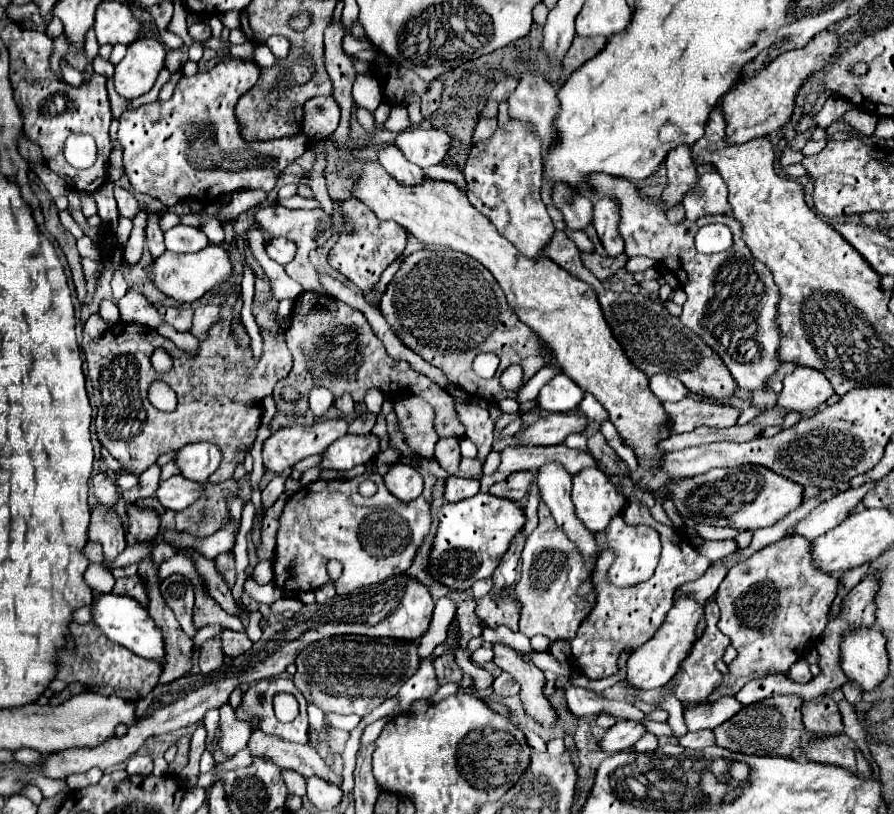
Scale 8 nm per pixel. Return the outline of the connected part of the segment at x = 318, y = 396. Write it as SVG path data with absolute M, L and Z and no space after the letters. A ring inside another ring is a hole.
M313 387L309 393L309 407L313 415L325 415L327 409L333 405L333 393L327 387Z

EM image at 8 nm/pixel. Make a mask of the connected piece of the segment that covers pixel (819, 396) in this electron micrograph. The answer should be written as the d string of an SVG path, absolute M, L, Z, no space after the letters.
M797 367L793 373L785 375L783 391L779 395L777 405L789 411L811 411L823 405L833 395L833 385L827 377L809 367Z

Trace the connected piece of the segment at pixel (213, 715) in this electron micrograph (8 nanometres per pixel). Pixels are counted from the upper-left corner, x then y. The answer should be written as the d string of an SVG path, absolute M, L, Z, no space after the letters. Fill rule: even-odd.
M219 709L209 711L209 713L205 715L205 719L203 719L203 725L205 725L205 729L207 729L207 751L211 751L211 739L215 737L215 731L217 731L219 720Z

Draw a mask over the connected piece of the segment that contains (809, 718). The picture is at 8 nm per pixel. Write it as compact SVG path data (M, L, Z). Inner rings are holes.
M819 695L813 701L803 701L801 713L803 713L803 723L809 737L833 735L843 731L839 707L831 695Z

